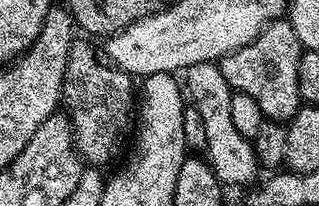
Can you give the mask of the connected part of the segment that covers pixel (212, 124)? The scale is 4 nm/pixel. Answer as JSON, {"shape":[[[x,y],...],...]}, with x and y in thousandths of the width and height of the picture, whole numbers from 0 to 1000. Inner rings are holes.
{"shape":[[[674,296],[621,306],[583,340],[583,451],[599,505],[633,558],[633,597],[646,617],[646,777],[677,840],[690,893],[705,908],[724,898],[787,903],[806,874],[803,835],[818,835],[821,806],[803,772],[793,689],[734,621],[721,563],[721,481],[730,461],[727,427],[708,403],[687,311]]]}

